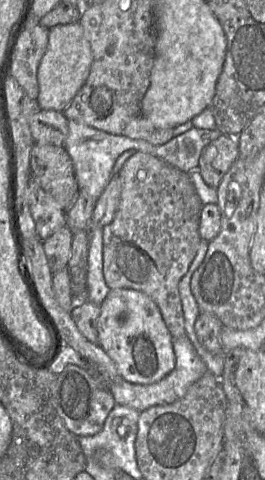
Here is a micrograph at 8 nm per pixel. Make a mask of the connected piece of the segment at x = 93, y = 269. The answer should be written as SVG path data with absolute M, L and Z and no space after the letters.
M103 228L91 231L87 272L87 300L101 305L110 288L103 274Z

